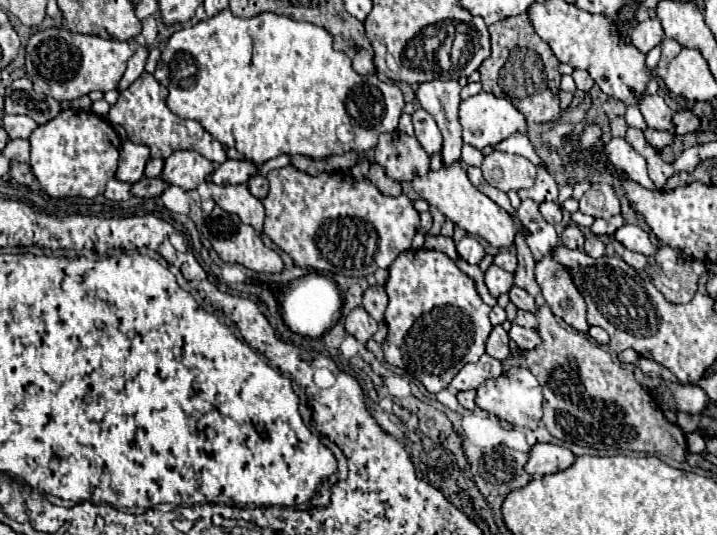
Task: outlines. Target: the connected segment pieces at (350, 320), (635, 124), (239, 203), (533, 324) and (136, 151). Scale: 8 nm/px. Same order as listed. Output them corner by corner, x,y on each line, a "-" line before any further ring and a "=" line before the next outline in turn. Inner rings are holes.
353,308
345,318
345,330
365,344
377,332
377,322
365,312
365,308
=
627,106
625,120
627,120
627,124
631,128
639,128
639,130
645,130
647,128
647,124
645,124
645,120
643,120
643,116
641,116
641,112
639,112
637,106
=
209,184
209,188
213,192
213,200
217,206
221,206
223,210
227,210
231,214
237,214
243,224
251,224
255,228
255,232
261,234
265,208
263,208
261,200
249,192
247,184
237,184
237,186
=
517,310
517,316
515,316
513,322
523,326
523,328
537,328
537,318
531,312
525,312
525,310
=
125,140
121,146
121,158
119,158
119,168
117,168
117,178
129,184
135,184
137,180
143,178
145,164
149,162
149,148
143,144
133,144
131,140

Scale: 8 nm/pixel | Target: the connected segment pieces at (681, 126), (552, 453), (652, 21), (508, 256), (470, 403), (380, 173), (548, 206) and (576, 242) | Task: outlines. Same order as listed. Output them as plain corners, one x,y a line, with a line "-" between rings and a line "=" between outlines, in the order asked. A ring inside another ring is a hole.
691,110
677,112
673,122
675,122
675,132
677,134
691,134
691,132
701,130
701,120
=
535,444
529,452
529,462
525,470
529,474
555,474
559,470
569,468
575,462
575,454
559,444
=
649,18
639,22
635,28
631,28
631,42
641,50
649,52
653,46
657,46
663,40
663,28
657,18
=
501,250
497,256
495,256
495,264
503,270
509,270
509,272
515,272
517,268
517,256
509,250
=
467,390
467,392
459,392
459,394
457,394
457,400
459,400
459,404
461,404
463,408
467,408
467,410
475,410
475,408
477,408
477,404
475,404
475,396
477,396
475,390
=
371,164
369,180
371,180
383,194
389,194
389,196
399,196
399,194
401,194
401,182
389,178
379,164
=
543,202
539,206
543,218
549,222
549,224
559,224
561,222
561,206
555,204
555,202
=
569,224
569,226
561,232
561,244
567,246
567,248
577,248
577,250
581,250
581,248
583,248
583,242
585,242
585,236
583,236
583,232
579,230
577,224

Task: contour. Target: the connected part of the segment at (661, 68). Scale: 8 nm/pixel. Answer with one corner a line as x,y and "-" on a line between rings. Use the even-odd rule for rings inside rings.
665,38
665,40
661,42
661,50
663,50
663,52
661,52
659,66
657,66
657,70
655,70
659,76
663,76
663,74
665,74
667,64
669,64
669,62
671,62
679,52
681,52
681,48
683,48
681,44
677,44
675,40
669,40
669,38

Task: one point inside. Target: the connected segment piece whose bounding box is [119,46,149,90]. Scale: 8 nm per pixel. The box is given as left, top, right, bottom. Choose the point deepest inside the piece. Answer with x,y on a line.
136,67

